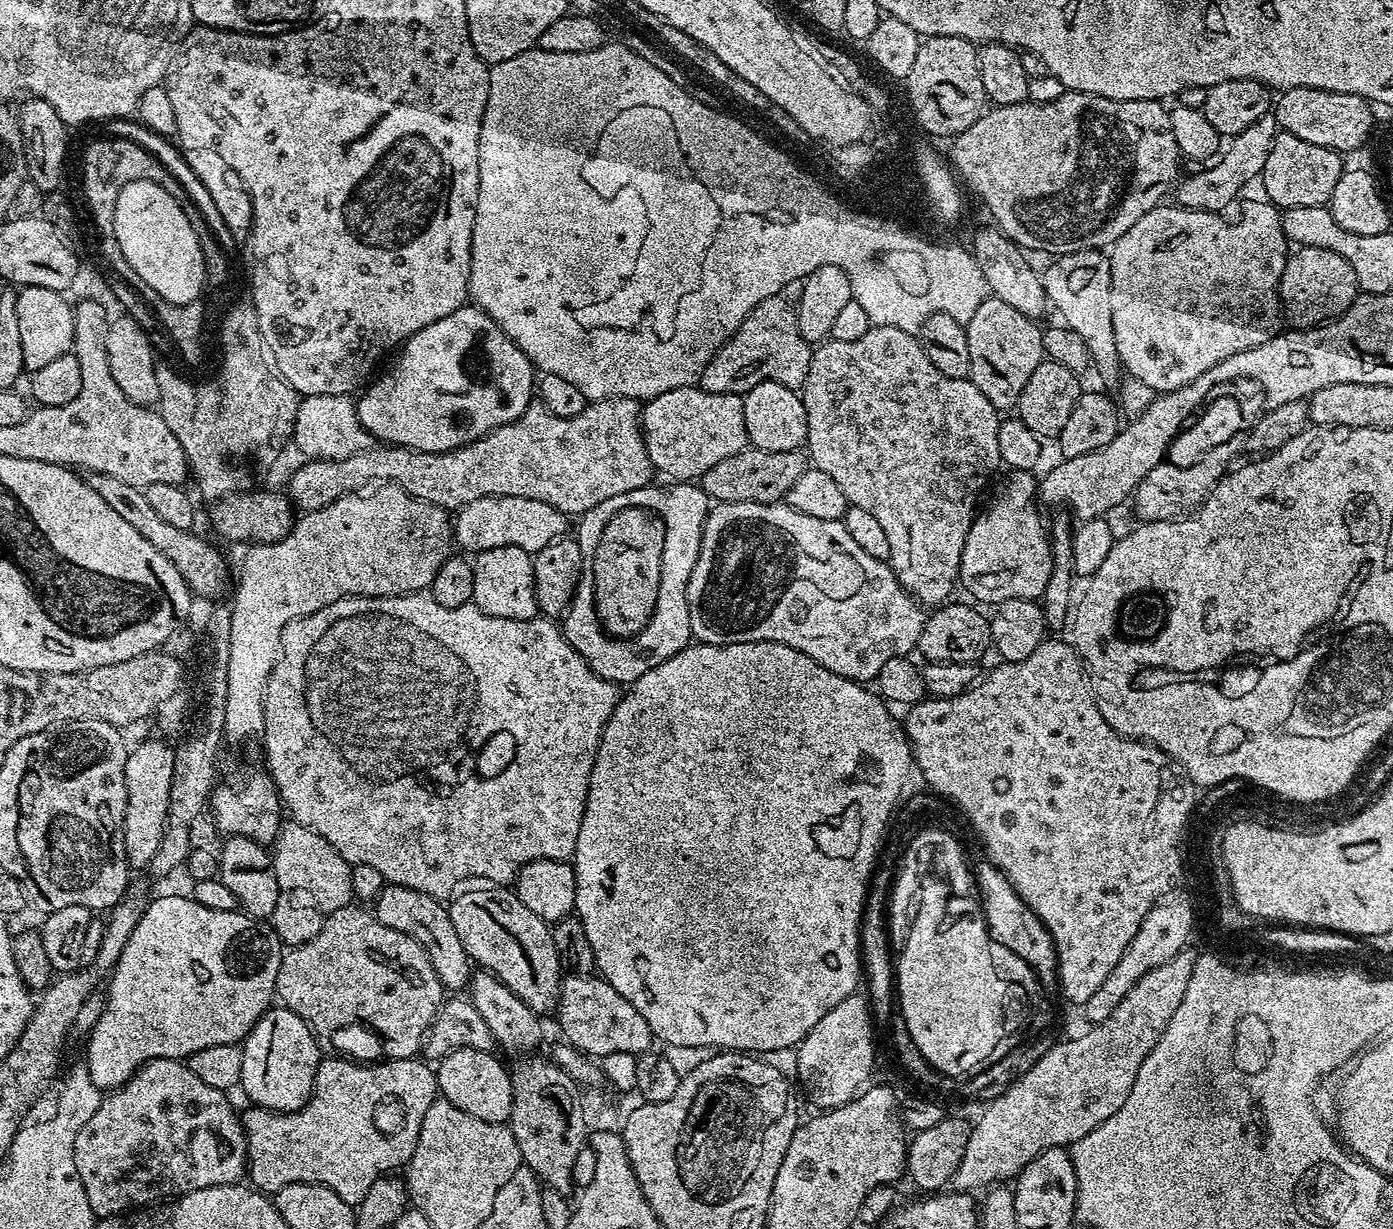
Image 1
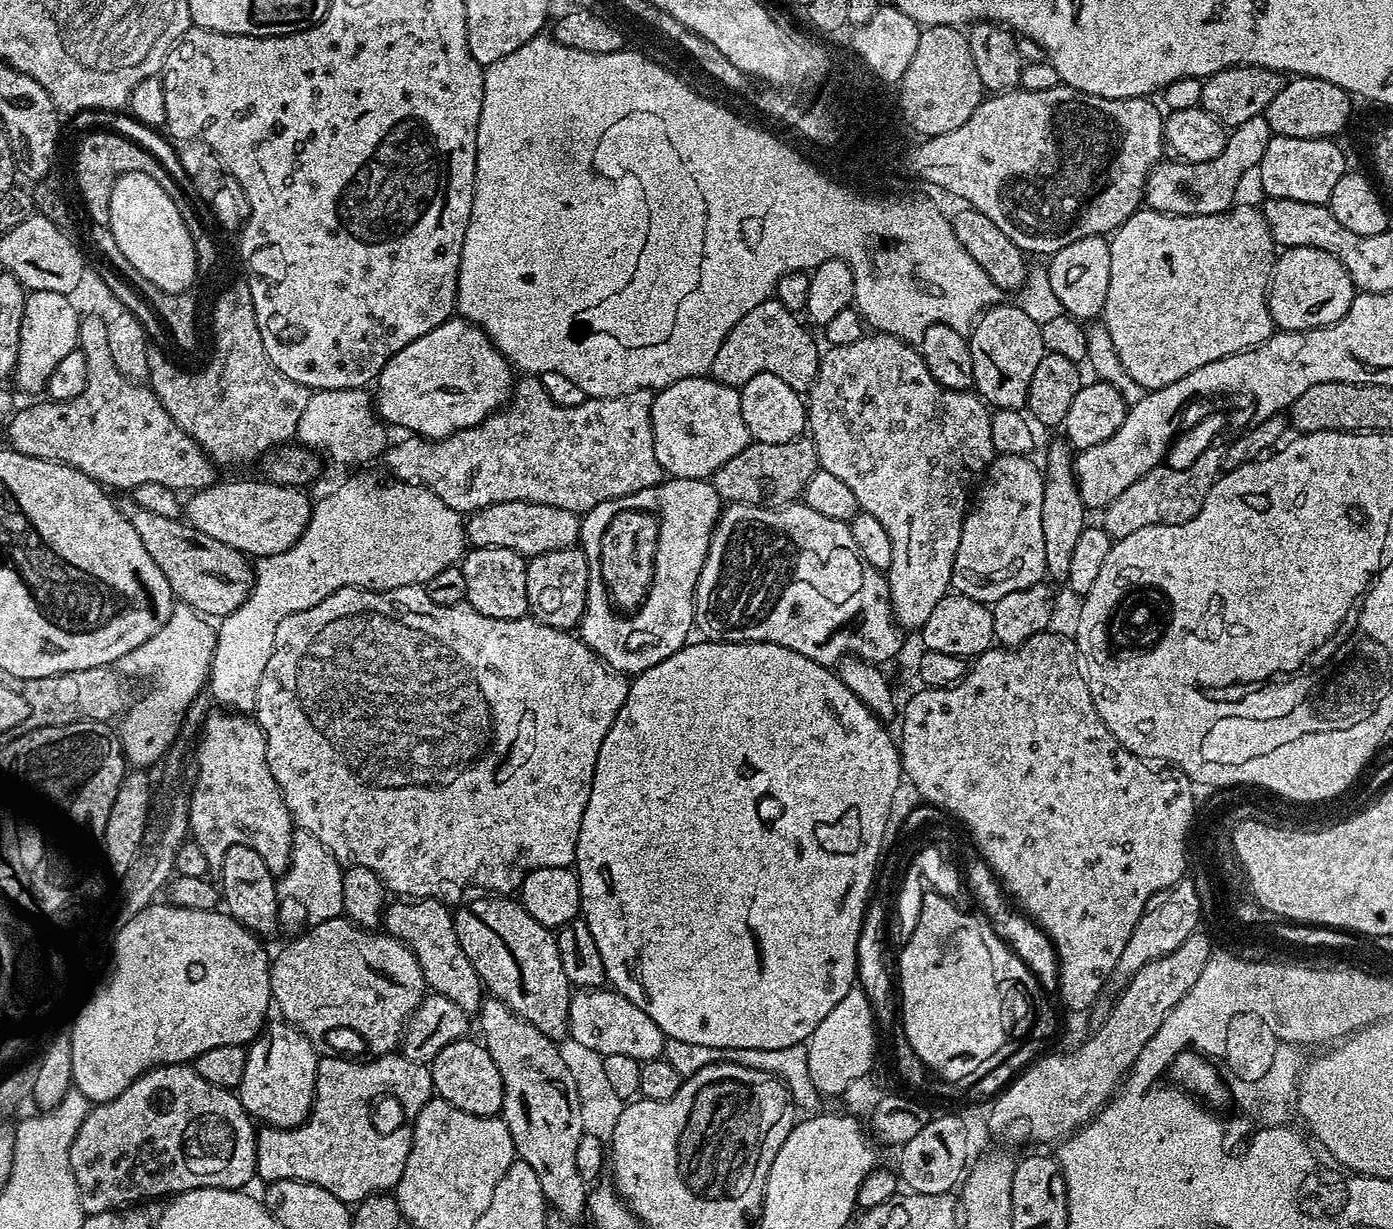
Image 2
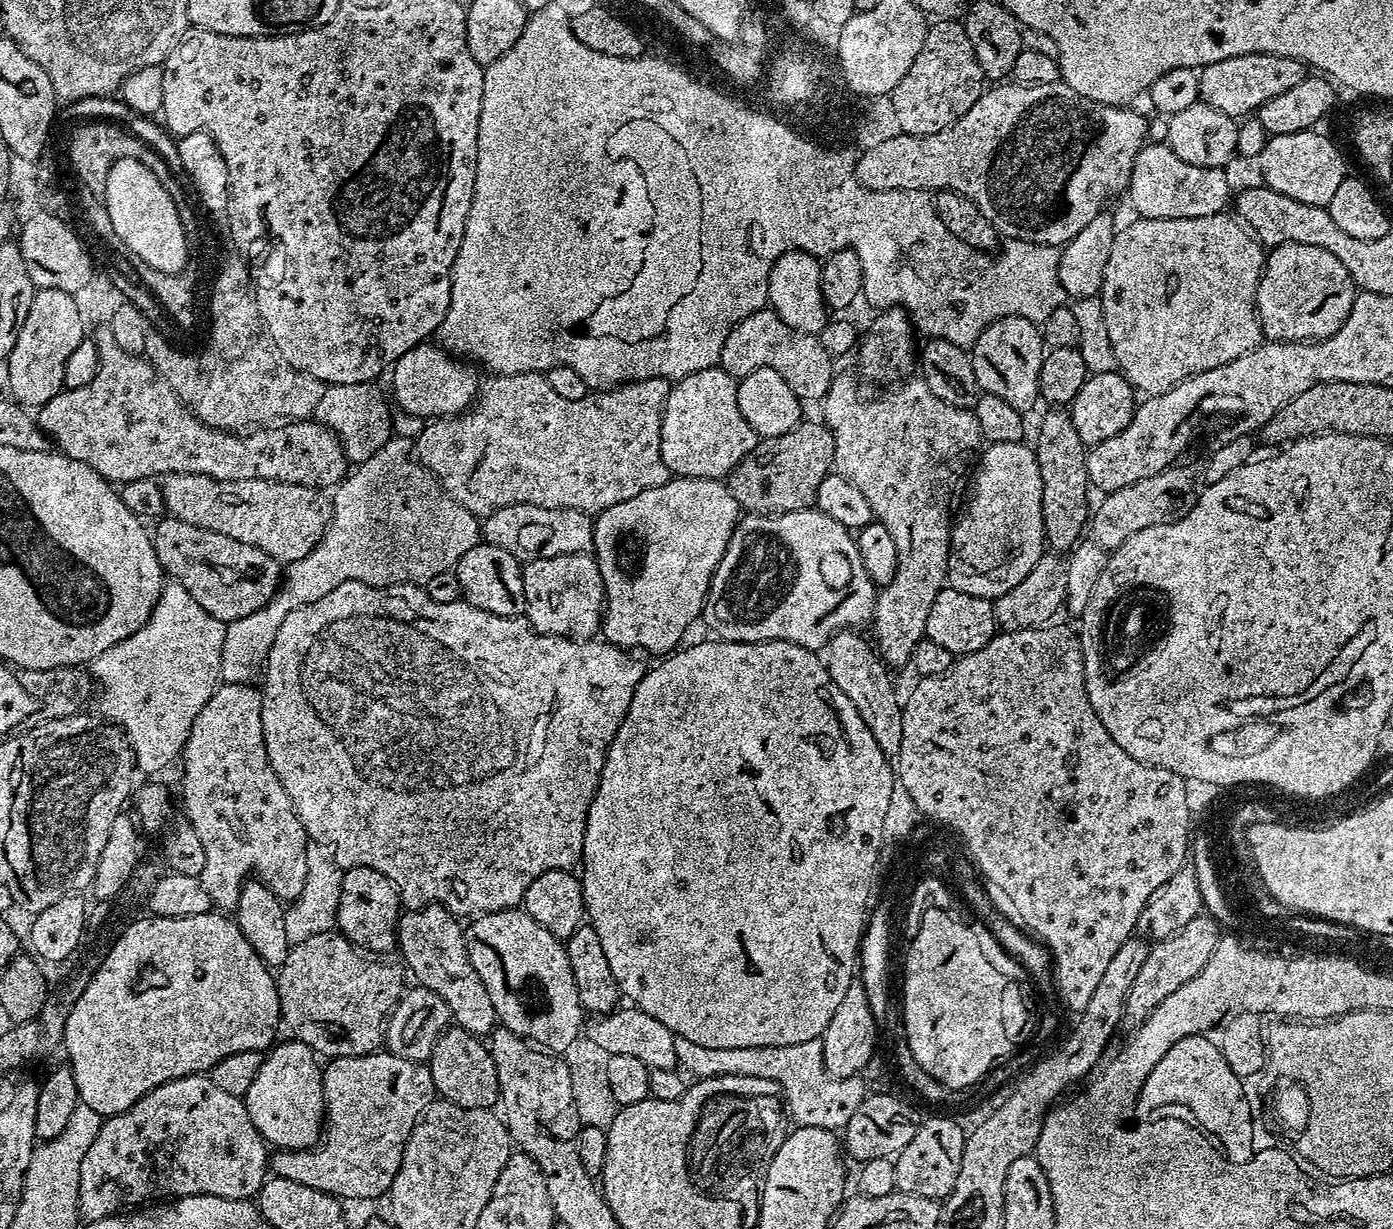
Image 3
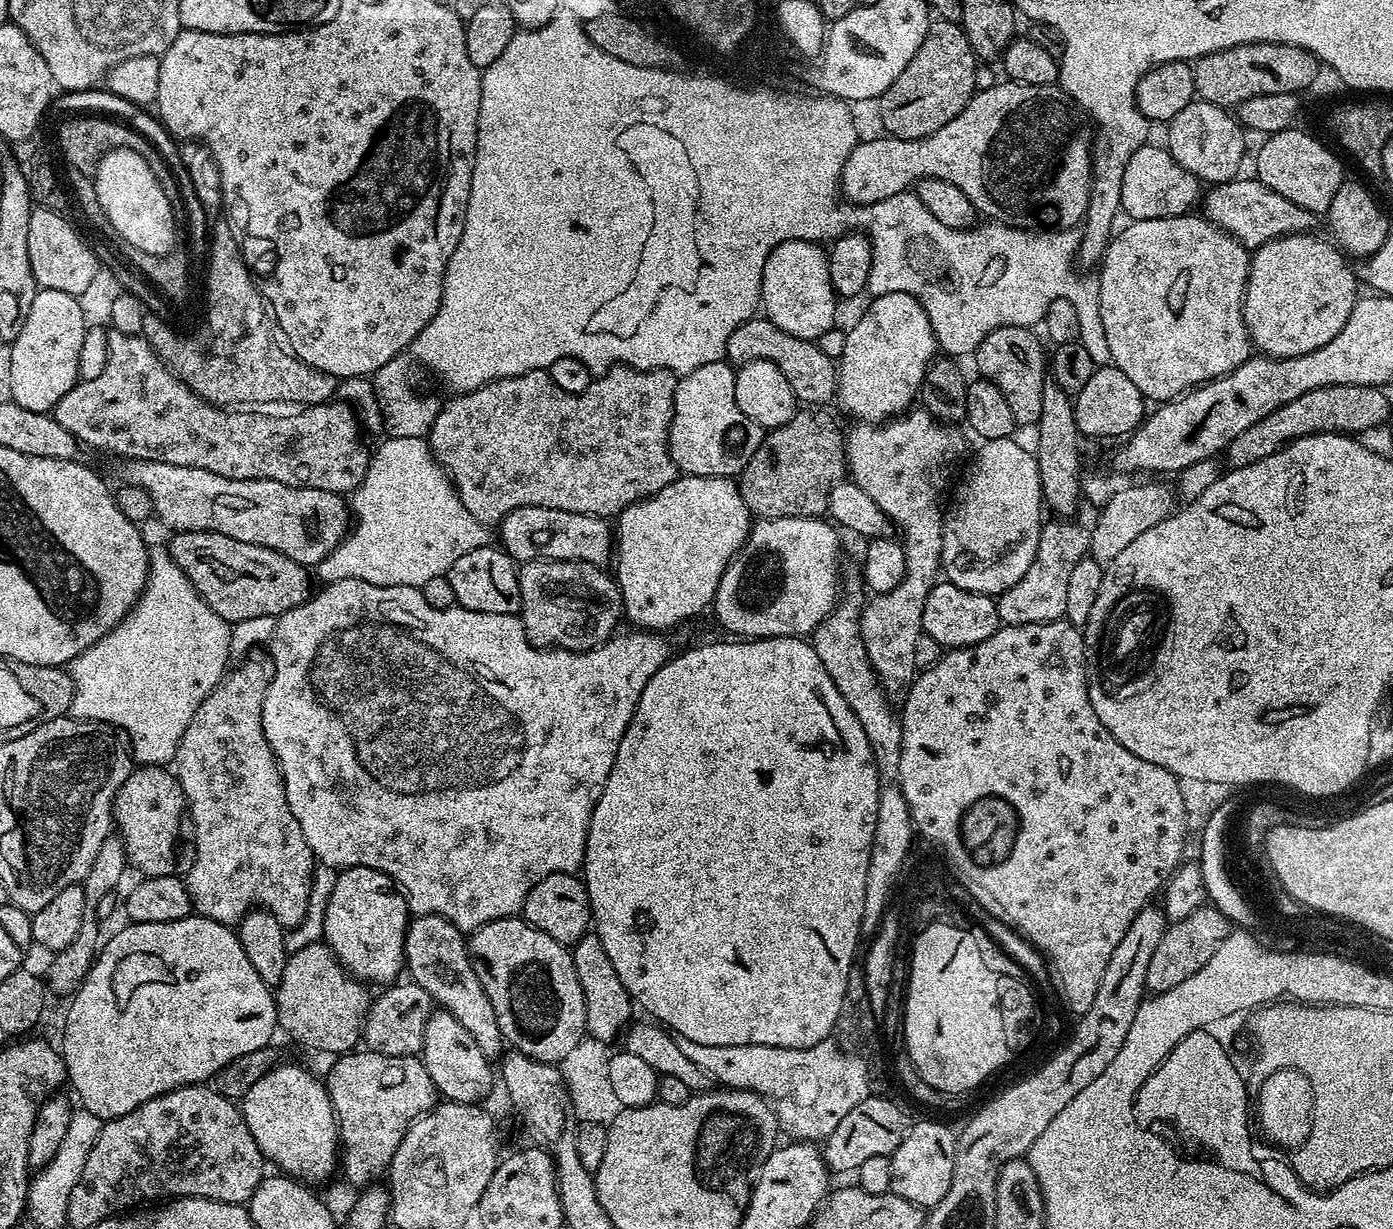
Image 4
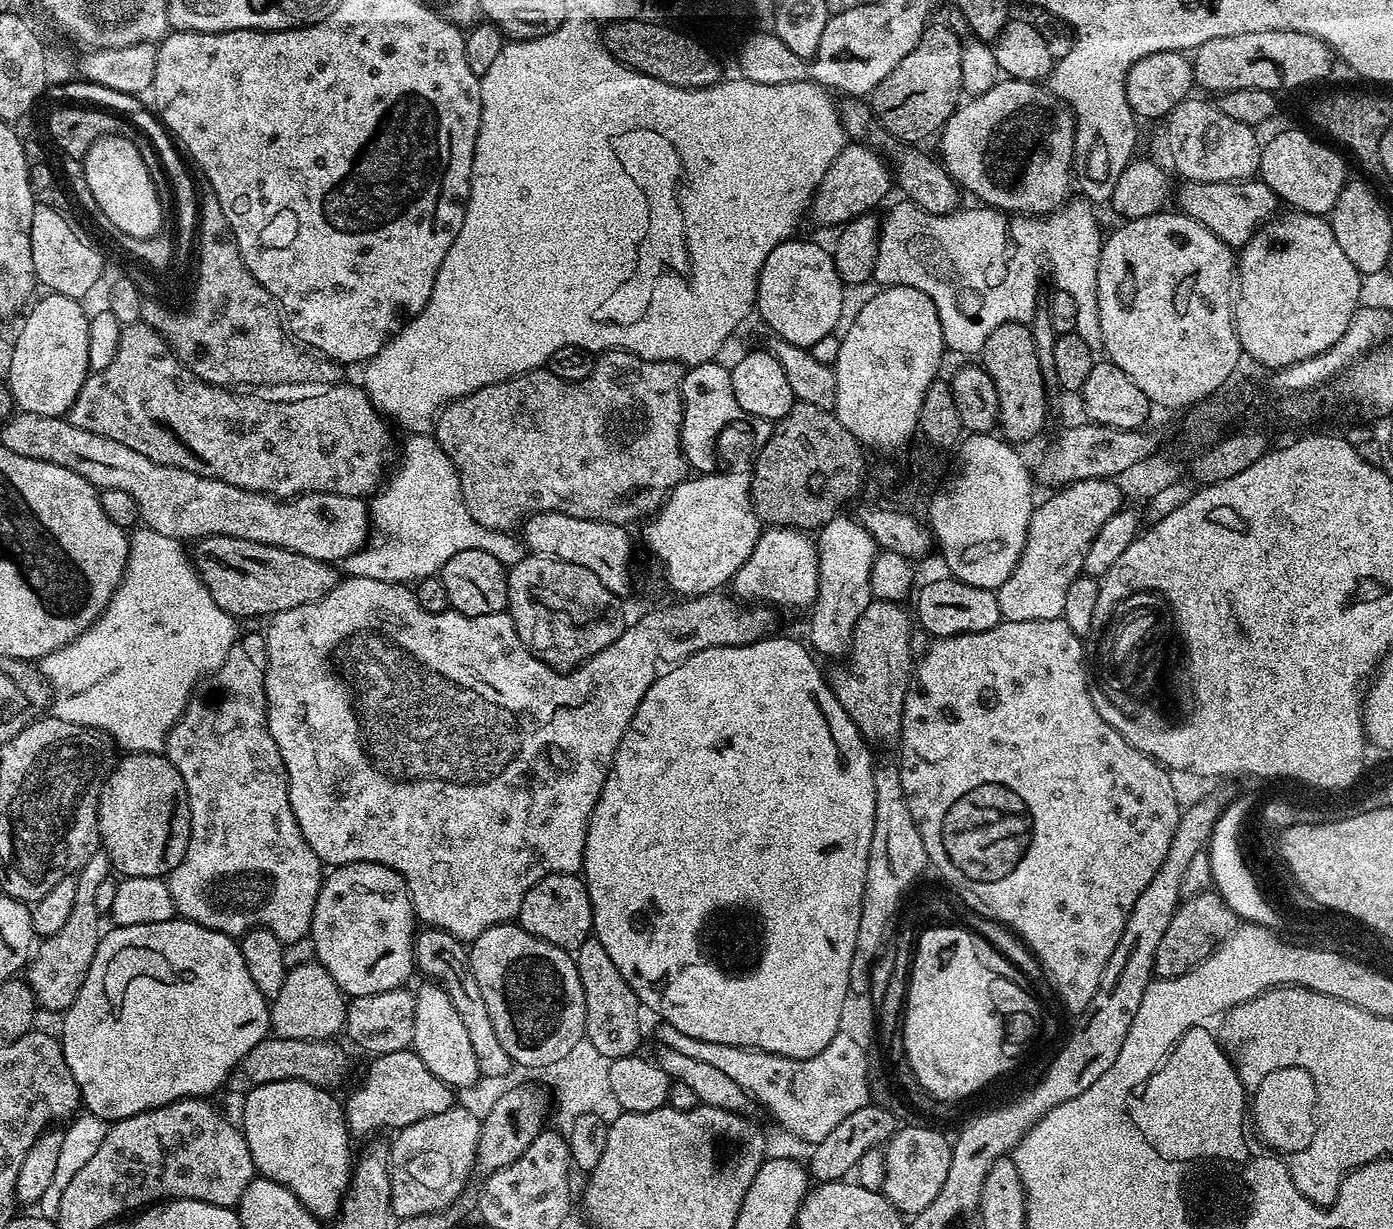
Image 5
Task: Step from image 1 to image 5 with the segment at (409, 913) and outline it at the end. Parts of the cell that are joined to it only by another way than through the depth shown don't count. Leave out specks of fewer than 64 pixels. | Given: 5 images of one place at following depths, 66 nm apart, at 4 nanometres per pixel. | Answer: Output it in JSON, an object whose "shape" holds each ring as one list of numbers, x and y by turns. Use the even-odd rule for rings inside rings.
{"shape":[[425,927,416,933,414,964,424,978,440,985,442,990,446,990,450,1002,454,1002,454,1010,458,1010,458,1018,462,1018,462,1026,466,1026,466,1034,470,1038,470,1047,474,1050,481,1077,504,1076,508,1071,513,1071,510,1054,502,1050,502,1042,498,1042,498,1034,494,1031,494,1022,490,1022,490,1010,486,1010,482,990,478,990,478,982,474,982,474,974,468,969,465,945,443,928]]}

